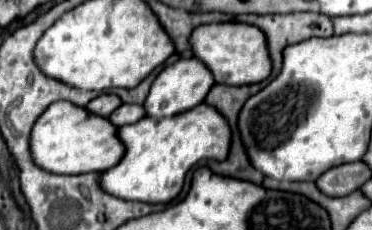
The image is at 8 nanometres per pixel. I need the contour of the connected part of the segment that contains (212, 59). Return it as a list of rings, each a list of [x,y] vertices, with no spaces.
[[[223,22],[223,24],[203,24],[193,30],[189,36],[193,56],[199,58],[213,74],[217,84],[253,84],[263,82],[271,74],[271,60],[265,44],[265,36],[257,26]]]

